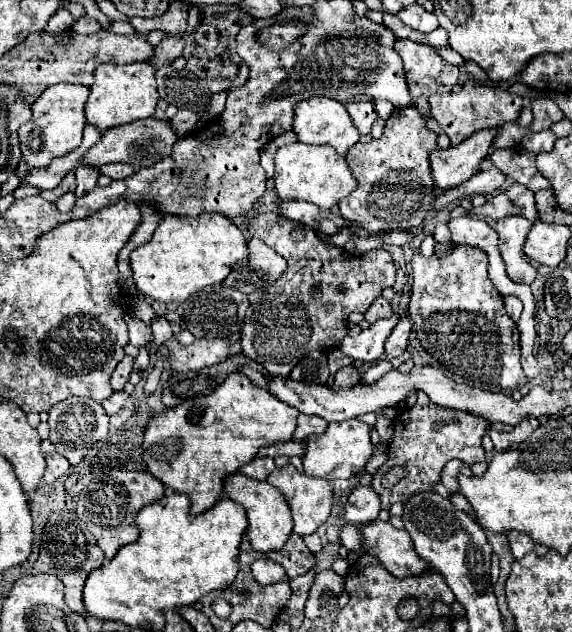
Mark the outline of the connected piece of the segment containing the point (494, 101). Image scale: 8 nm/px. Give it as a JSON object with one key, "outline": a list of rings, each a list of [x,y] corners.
{"outline":[[[462,85],[462,87],[454,87],[452,93],[448,95],[430,95],[428,97],[430,109],[434,119],[442,125],[444,133],[450,137],[452,145],[462,143],[464,139],[468,139],[472,133],[480,131],[480,129],[492,129],[492,127],[500,127],[508,121],[516,121],[522,109],[522,97],[520,95],[512,95],[508,91],[500,91],[498,95],[494,95],[494,87],[488,85]]]}

